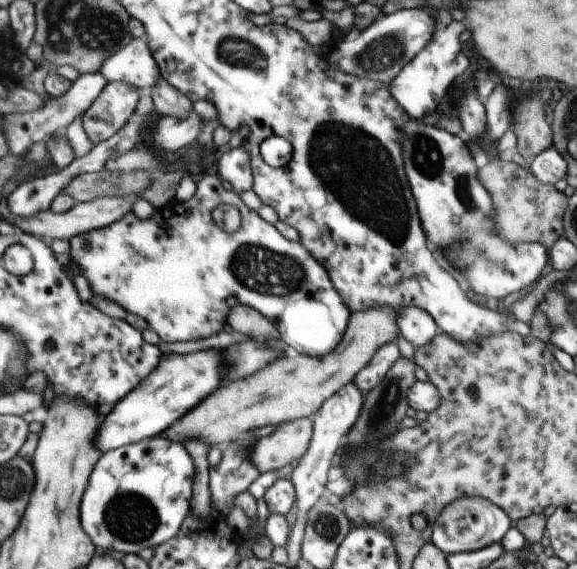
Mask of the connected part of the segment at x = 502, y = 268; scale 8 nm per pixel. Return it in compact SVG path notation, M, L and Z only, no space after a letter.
M412 119L405 122L402 131L401 150L406 157L406 175L410 175L409 187L416 200L417 214L422 217L422 227L426 227L426 235L434 249L466 281L466 287L476 295L488 299L502 299L534 283L540 277L544 265L548 263L548 253L538 242L506 242L497 234L493 198L476 175L478 169L474 164L474 155L466 143L445 130L423 125Z

